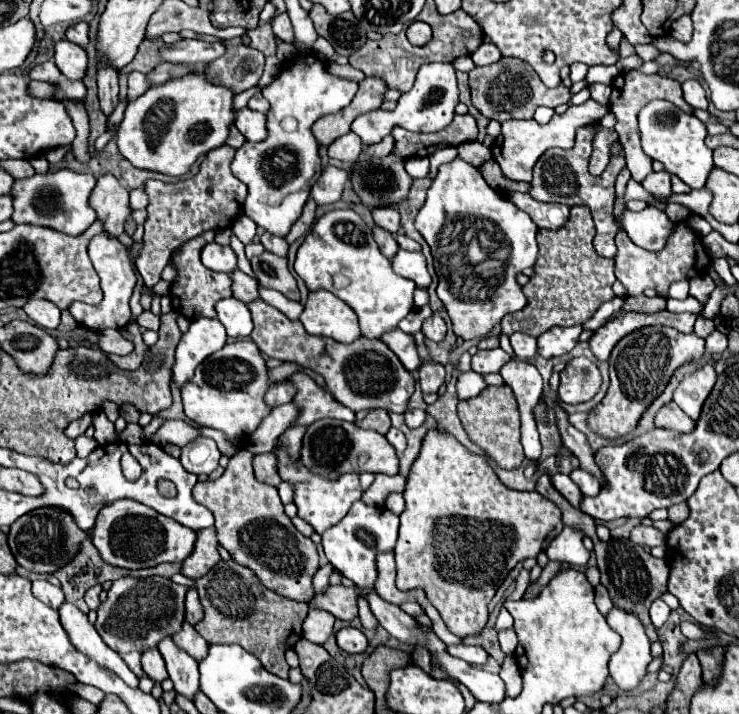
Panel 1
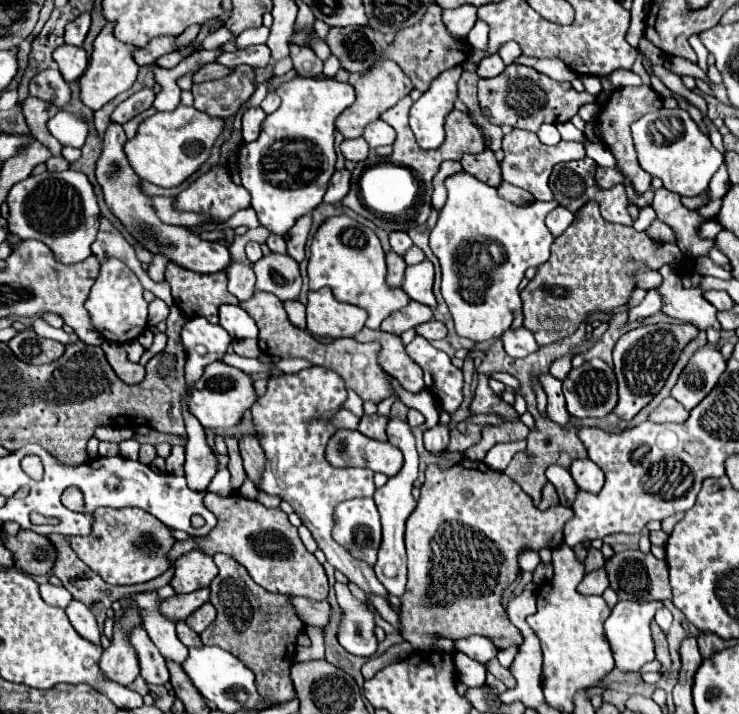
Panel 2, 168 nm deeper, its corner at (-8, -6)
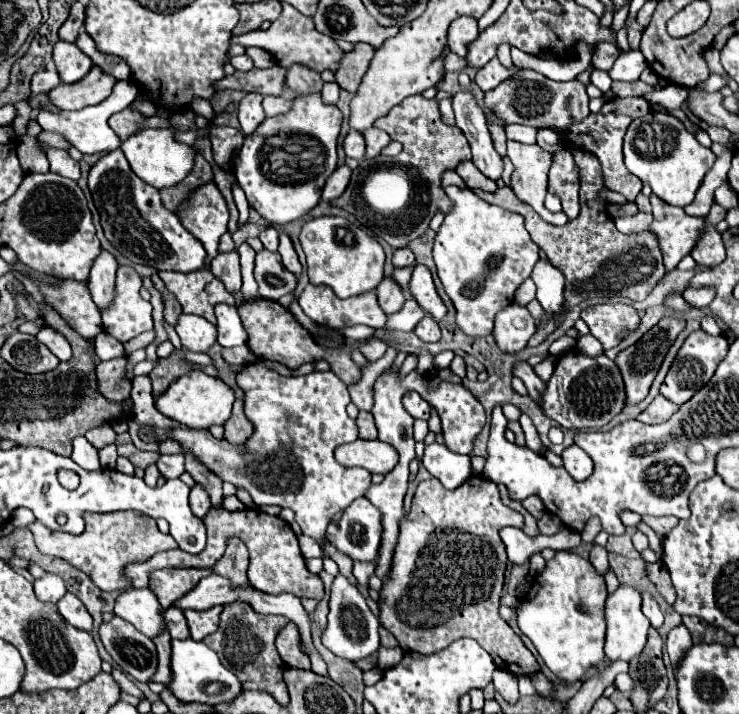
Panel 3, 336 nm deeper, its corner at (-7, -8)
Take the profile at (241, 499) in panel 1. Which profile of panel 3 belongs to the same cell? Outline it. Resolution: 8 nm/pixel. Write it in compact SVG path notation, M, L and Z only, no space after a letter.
M215 510L207 514L205 520L207 526L207 548L191 556L183 550L169 550L169 552L159 552L147 562L131 562L125 566L123 574L131 582L133 588L147 588L149 582L149 572L159 570L159 568L213 568L215 562L221 558L225 552L225 544L231 536L241 538L247 548L249 548L249 570L247 578L249 584L255 590L267 592L267 594L281 594L281 592L291 592L297 598L323 598L323 582L317 574L311 574L305 566L305 558L301 556L297 536L289 528L287 522L283 522L279 516L269 516L259 510L241 510L241 512L229 512L229 510Z

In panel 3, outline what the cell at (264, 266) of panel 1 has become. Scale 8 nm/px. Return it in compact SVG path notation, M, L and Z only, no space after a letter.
M265 248L255 256L253 274L259 284L259 294L265 300L279 300L281 296L291 294L297 286L297 278L283 268L279 252L269 252Z

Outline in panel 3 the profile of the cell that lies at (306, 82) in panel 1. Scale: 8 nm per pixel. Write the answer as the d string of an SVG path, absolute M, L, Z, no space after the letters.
M321 94L303 96L293 100L291 112L265 118L253 134L245 136L245 142L237 158L233 160L233 172L239 186L247 194L249 206L253 206L271 224L287 224L313 210L321 200L321 186L325 186L325 180L337 168L337 136L341 130L341 122L343 114L339 112L339 108L323 104Z

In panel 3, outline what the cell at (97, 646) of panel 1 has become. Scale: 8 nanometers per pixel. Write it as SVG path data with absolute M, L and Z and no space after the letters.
M67 592L67 594L57 602L57 608L59 608L61 616L63 616L69 624L73 624L73 626L79 628L79 630L91 632L93 620L91 620L89 612L83 608L83 604L81 604L71 592Z

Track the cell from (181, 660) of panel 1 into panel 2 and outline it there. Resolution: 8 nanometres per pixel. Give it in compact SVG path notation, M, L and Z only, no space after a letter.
M168 584L164 588L158 588L158 590L150 592L150 594L148 592L136 594L136 604L138 604L140 614L144 618L144 630L148 632L148 636L152 638L152 642L156 644L160 654L166 660L172 660L172 662L182 666L188 658L188 648L178 640L174 622L170 622L168 618L160 618L160 612L158 612L158 606L156 606L158 600L168 598L172 594L176 594L176 592Z

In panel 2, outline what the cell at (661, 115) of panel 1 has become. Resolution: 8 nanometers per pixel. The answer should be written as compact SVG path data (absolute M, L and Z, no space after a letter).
M664 108L660 112L650 112L632 124L634 146L638 152L640 166L662 178L664 186L680 196L698 196L708 188L710 178L722 166L722 154L710 144L710 138L698 128L690 114L682 108Z

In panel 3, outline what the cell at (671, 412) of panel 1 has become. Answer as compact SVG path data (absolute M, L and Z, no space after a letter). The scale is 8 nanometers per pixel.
M657 396L649 406L647 410L643 410L637 420L641 420L643 424L661 424L665 420L669 420L673 414L675 414L675 408L679 408L677 404L669 402L665 396Z

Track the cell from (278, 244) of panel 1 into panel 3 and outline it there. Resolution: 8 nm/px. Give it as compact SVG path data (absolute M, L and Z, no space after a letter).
M269 226L267 230L263 230L263 232L259 234L259 240L263 242L263 246L265 246L267 250L275 252L277 246L279 246L279 232L277 232L273 226Z

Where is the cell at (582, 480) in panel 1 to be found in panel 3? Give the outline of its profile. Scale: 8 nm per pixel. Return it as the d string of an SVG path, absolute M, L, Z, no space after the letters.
M569 446L563 450L561 454L563 458L563 466L565 470L575 478L575 480L585 480L587 474L593 472L593 460L587 456L585 450L581 450L579 446Z

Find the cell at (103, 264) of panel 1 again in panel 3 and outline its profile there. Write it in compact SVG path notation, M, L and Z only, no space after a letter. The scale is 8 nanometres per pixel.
M119 266L117 270L117 296L103 312L103 330L119 342L129 342L141 332L153 330L151 304L141 298L141 278L133 266Z

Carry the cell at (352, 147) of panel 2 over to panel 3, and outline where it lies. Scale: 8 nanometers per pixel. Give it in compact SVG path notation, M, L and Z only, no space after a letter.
M349 130L349 134L343 140L343 150L347 156L361 160L365 156L365 140L363 134L357 130Z

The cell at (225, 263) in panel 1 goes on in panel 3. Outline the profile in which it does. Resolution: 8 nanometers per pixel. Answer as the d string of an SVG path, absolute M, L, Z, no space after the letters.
M121 150L109 152L91 168L89 190L93 194L95 208L101 214L105 238L133 264L177 272L193 272L203 268L203 244L199 244L199 240L183 228L177 214L163 206L159 190L145 184L131 172Z

